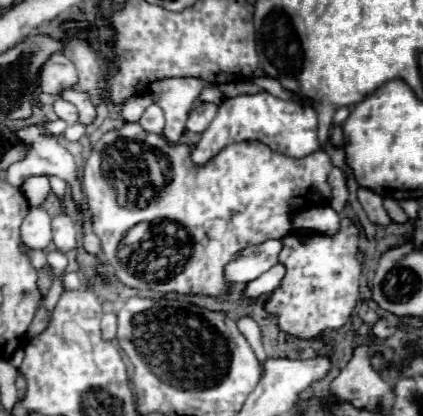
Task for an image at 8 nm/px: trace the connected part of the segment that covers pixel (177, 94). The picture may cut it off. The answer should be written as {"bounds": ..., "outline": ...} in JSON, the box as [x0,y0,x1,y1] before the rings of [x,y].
{"bounds":[150,77,210,143],"outline":[[[178,77],[178,79],[160,79],[150,83],[150,97],[164,111],[166,127],[164,137],[172,143],[178,143],[184,133],[184,125],[190,109],[200,99],[200,93],[210,83],[196,77]]]}

